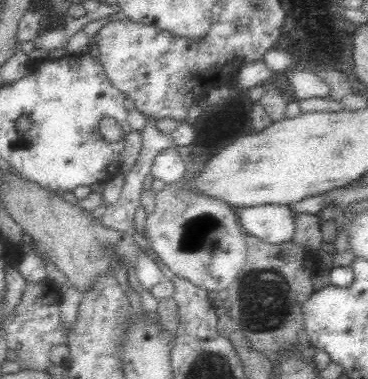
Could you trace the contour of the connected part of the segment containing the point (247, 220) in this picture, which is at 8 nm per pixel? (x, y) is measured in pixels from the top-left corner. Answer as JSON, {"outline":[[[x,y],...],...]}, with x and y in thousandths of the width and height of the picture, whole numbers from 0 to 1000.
{"outline":[[[704,541],[641,554],[658,607],[728,644],[793,631],[802,609],[799,562],[774,541]]]}

